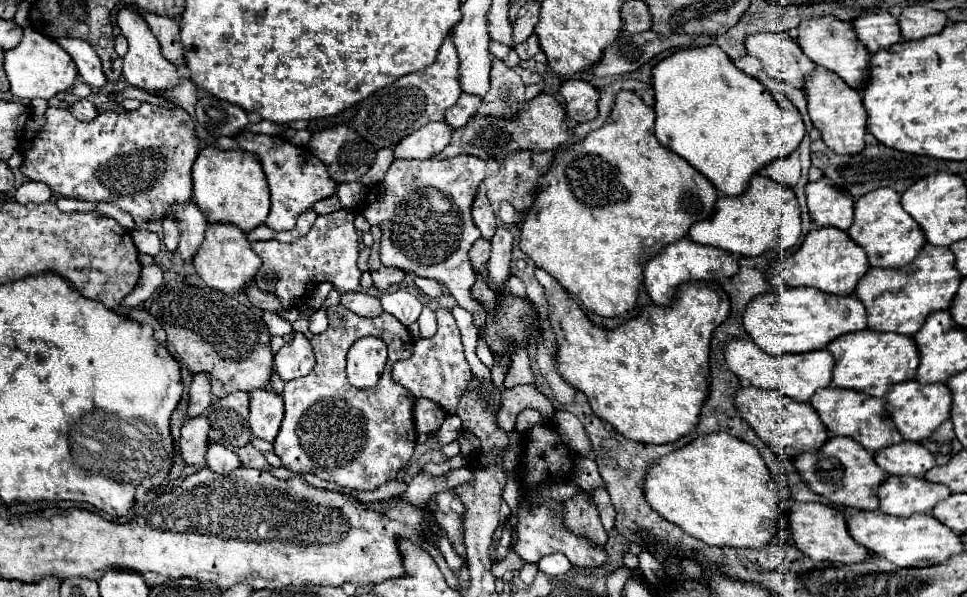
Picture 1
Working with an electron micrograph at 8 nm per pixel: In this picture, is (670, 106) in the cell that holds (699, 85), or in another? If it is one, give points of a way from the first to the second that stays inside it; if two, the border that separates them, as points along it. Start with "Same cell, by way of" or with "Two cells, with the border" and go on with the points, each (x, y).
Same cell, by way of (670, 100)

